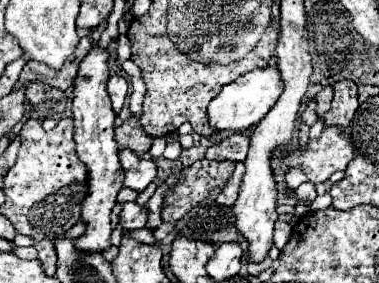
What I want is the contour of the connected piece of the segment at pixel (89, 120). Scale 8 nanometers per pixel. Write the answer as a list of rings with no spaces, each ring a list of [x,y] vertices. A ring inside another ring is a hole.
[[[96,46],[80,62],[80,70],[74,80],[74,100],[72,100],[76,154],[84,162],[90,174],[88,192],[82,202],[82,214],[80,214],[80,220],[86,224],[86,232],[76,240],[74,248],[82,252],[90,252],[90,254],[98,254],[110,248],[110,234],[112,234],[110,212],[116,204],[116,194],[122,188],[122,180],[124,180],[122,166],[118,162],[118,146],[114,140],[116,114],[110,108],[106,82],[108,82],[108,52]]]

